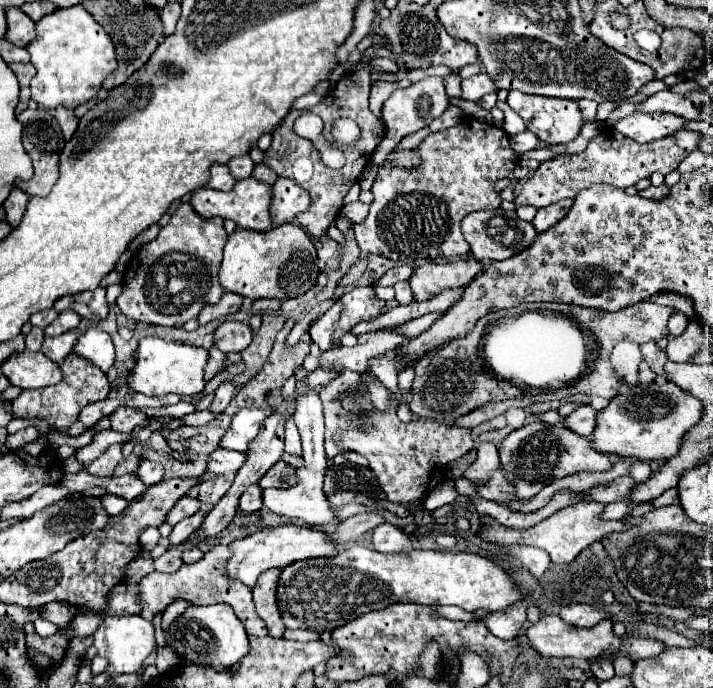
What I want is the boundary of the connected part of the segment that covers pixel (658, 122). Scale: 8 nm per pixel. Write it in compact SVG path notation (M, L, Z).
M631 113L629 117L617 121L613 129L637 143L651 143L677 133L679 129L683 129L683 125L685 119L673 117L669 113Z

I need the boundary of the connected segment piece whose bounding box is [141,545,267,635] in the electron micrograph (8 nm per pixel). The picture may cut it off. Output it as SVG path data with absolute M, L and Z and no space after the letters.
M217 545L211 551L207 551L203 555L201 561L193 563L193 565L183 565L179 571L167 575L167 573L151 573L149 577L141 579L141 617L151 617L165 609L167 605L175 603L177 599L185 599L189 605L215 605L215 603L229 603L237 617L241 617L241 621L245 623L245 629L249 635L267 635L267 627L263 623L263 619L257 615L255 605L253 605L253 597L251 597L251 589L237 581L237 579L229 579L227 577L227 561L231 559L231 549L227 545Z

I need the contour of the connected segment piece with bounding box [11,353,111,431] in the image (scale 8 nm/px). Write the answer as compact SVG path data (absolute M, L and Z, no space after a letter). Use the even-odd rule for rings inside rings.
M71 353L71 355L65 357L65 361L59 367L61 367L63 379L55 387L45 387L45 389L35 389L35 391L25 389L25 391L21 391L21 395L17 399L11 401L13 417L19 417L19 419L43 417L55 429L67 431L77 421L77 415L85 405L101 401L109 395L111 383L107 379L107 375L101 369L97 369L97 365L89 363L85 357L81 357L77 353Z

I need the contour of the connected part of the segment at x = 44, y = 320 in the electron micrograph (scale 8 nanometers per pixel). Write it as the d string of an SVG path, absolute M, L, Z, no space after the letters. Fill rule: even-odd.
M43 309L43 311L31 315L31 325L45 329L47 325L51 325L51 323L57 319L57 315L59 315L59 313L57 313L55 309Z

